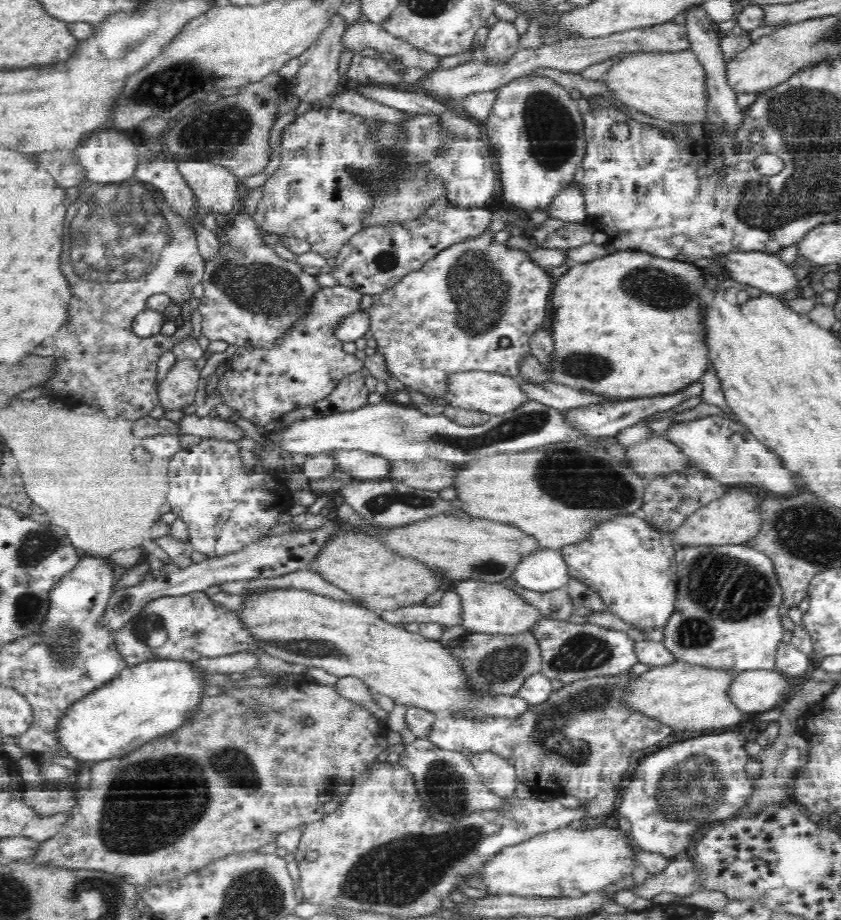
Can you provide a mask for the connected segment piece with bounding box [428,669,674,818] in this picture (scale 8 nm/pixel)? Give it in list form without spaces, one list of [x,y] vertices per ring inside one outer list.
[[[630,669],[620,674],[588,675],[564,683],[560,690],[550,692],[546,701],[531,704],[528,711],[514,720],[472,722],[442,718],[435,722],[428,737],[440,748],[469,757],[478,751],[502,755],[515,767],[517,781],[528,785],[533,793],[548,793],[555,801],[559,796],[575,796],[586,817],[604,816],[618,807],[620,782],[625,780],[631,754],[658,744],[674,730],[670,723],[627,702],[634,682],[640,678],[642,675]]]

